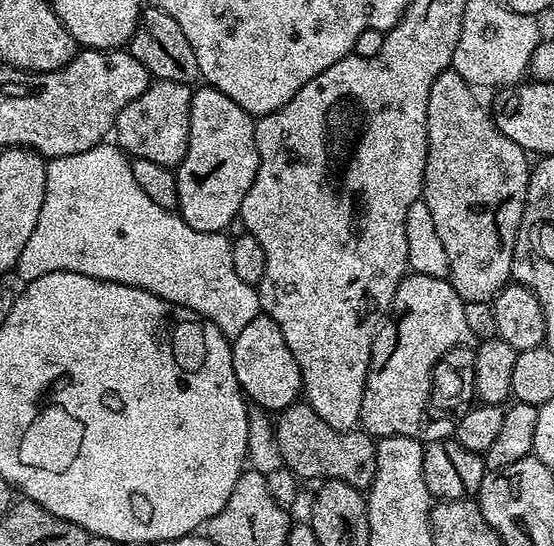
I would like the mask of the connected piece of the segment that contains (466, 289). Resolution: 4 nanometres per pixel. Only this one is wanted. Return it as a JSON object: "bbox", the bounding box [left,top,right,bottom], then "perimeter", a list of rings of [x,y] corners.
{"bbox":[423,70,531,302],"perimeter":[[[454,70],[440,71],[435,77],[433,86],[429,90],[429,110],[427,111],[427,161],[425,162],[425,178],[423,179],[423,199],[429,206],[429,214],[433,214],[433,222],[437,225],[437,234],[445,246],[445,255],[449,257],[449,277],[451,285],[457,290],[457,294],[465,302],[491,302],[494,301],[495,295],[504,288],[511,280],[511,267],[513,266],[513,250],[517,242],[517,234],[521,226],[523,211],[527,205],[527,183],[531,177],[529,171],[528,153],[523,151],[513,138],[505,138],[501,130],[495,125],[492,113],[486,112],[479,105],[479,100],[475,97],[476,89],[472,85],[465,83],[461,74]]]}

